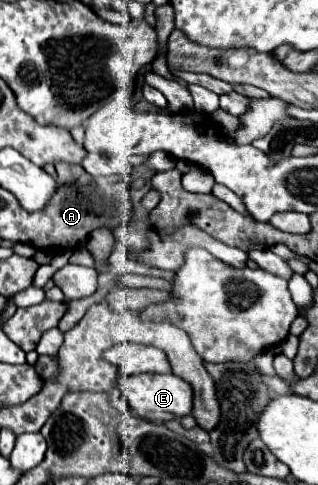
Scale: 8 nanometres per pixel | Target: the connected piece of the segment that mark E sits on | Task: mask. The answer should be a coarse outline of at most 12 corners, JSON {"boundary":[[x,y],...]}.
{"boundary":[[129,375],[119,389],[137,417],[181,419],[193,387],[181,377]]}

